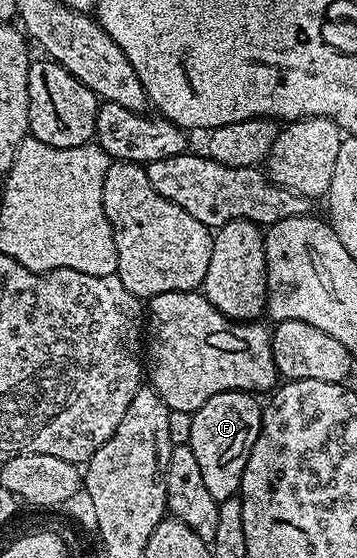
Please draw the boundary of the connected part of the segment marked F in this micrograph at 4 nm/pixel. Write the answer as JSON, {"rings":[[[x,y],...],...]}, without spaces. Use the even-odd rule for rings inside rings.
{"rings":[[[222,391],[193,413],[193,433],[189,446],[197,456],[201,478],[217,502],[239,495],[245,465],[251,456],[253,441],[263,424],[263,407],[254,394],[245,391]]]}

